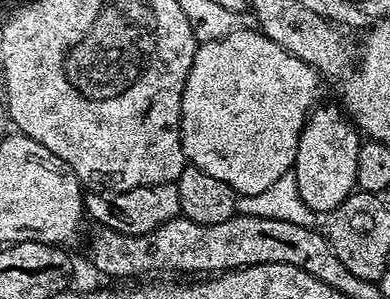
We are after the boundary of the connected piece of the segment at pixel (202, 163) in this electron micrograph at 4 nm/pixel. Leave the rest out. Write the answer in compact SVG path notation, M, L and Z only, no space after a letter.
M239 26L216 40L202 41L195 49L193 66L189 70L189 76L185 78L185 90L181 94L181 126L179 127L181 138L179 141L183 144L183 153L187 155L188 165L205 170L205 174L225 182L239 196L260 194L261 191L268 189L273 182L276 182L277 178L281 178L294 169L299 135L307 124L307 118L311 115L312 108L316 107L318 100L315 99L319 96L319 83L321 83L321 77L312 64L301 62L301 58L297 58L293 54L289 54L289 50L277 46L277 42L270 40L262 30L251 28Z

